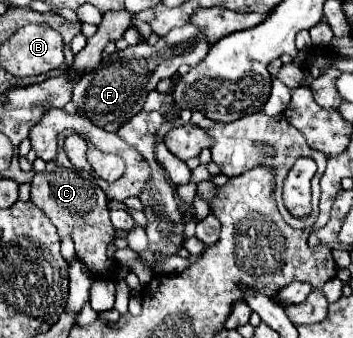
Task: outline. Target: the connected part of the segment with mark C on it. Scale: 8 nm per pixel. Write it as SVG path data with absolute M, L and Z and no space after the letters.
M59 148L57 152L57 158L53 162L49 162L45 166L43 172L35 174L33 176L33 182L31 182L31 200L47 214L47 218L57 226L57 232L59 236L71 236L73 242L75 242L75 250L79 254L79 258L85 262L85 266L93 272L93 274L105 274L107 268L109 268L109 260L107 260L107 246L109 242L115 238L115 228L109 220L109 210L107 210L107 196L105 192L101 190L101 186L93 180L93 176L85 170L75 170L73 164L67 160L63 148Z

